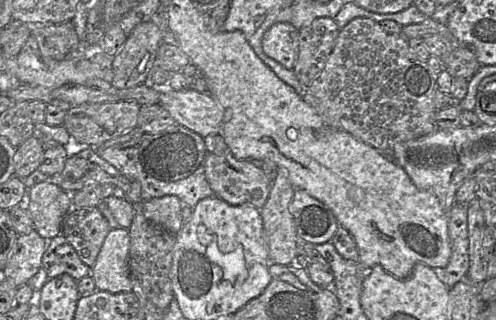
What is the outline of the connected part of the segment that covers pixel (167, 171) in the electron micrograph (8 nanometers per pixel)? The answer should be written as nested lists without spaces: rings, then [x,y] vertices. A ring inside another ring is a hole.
[[[178,124],[162,132],[144,133],[136,147],[143,169],[150,176],[166,182],[175,182],[190,176],[203,164],[207,154],[204,138]]]

